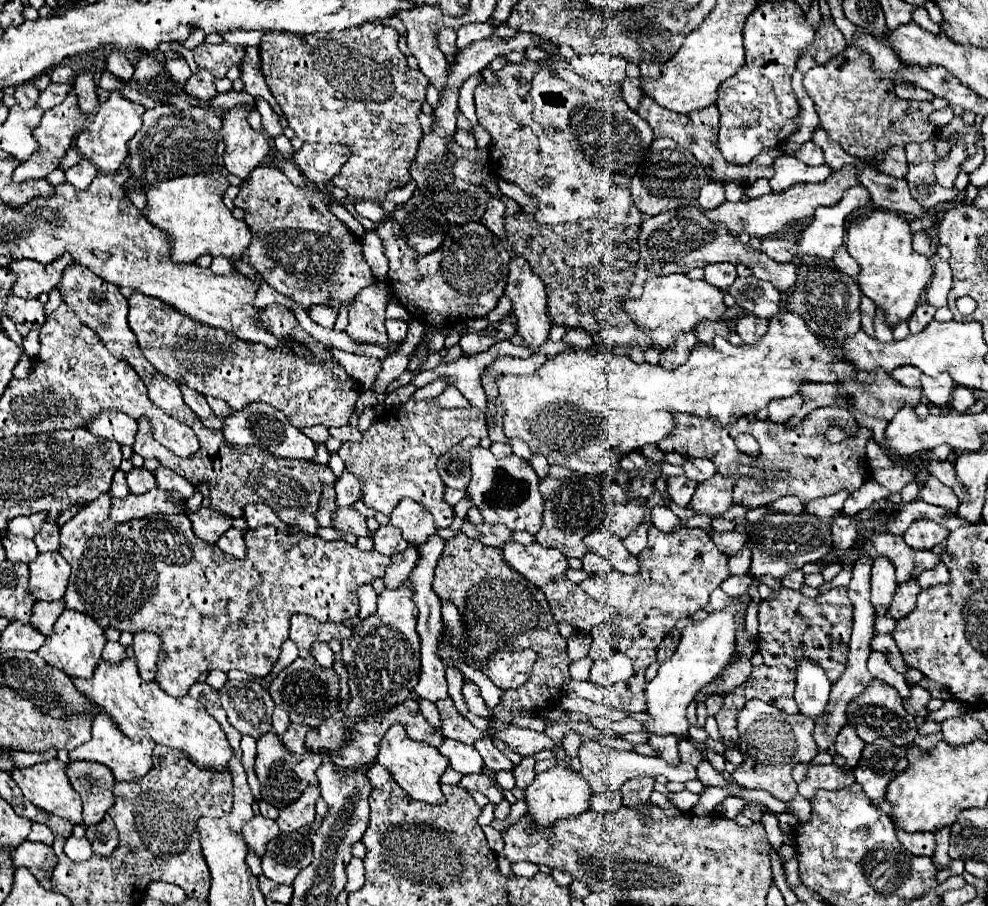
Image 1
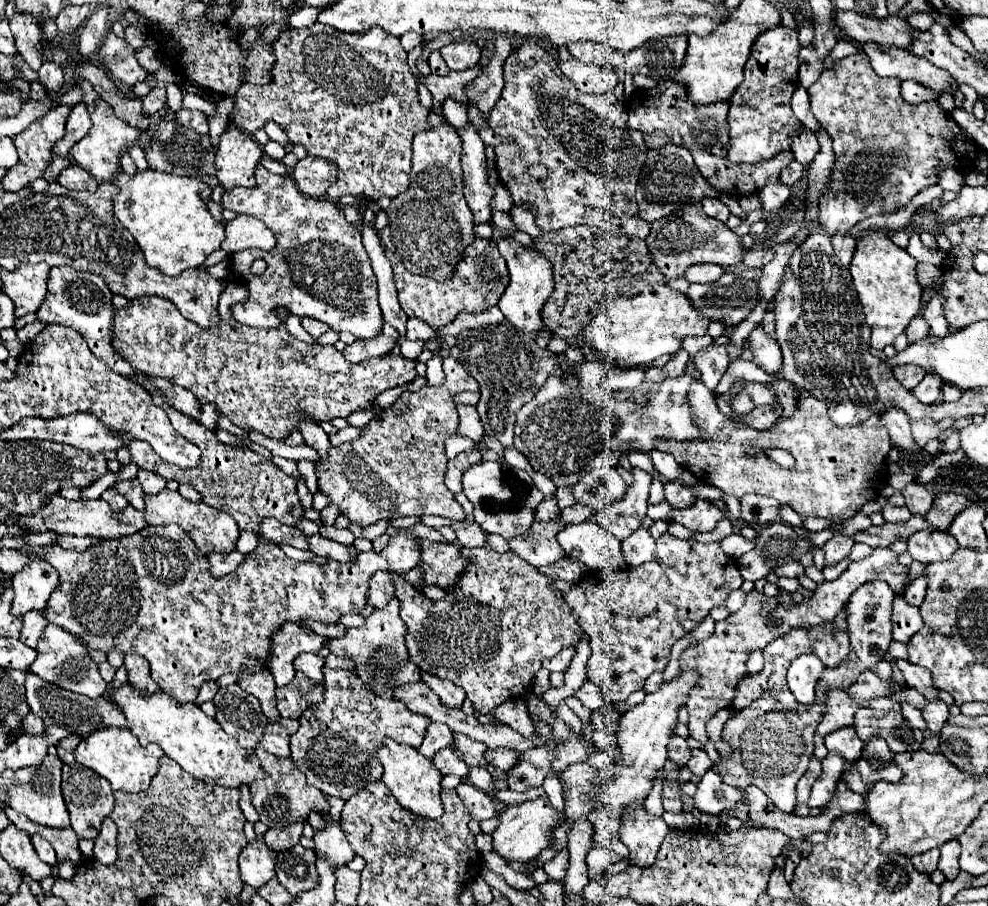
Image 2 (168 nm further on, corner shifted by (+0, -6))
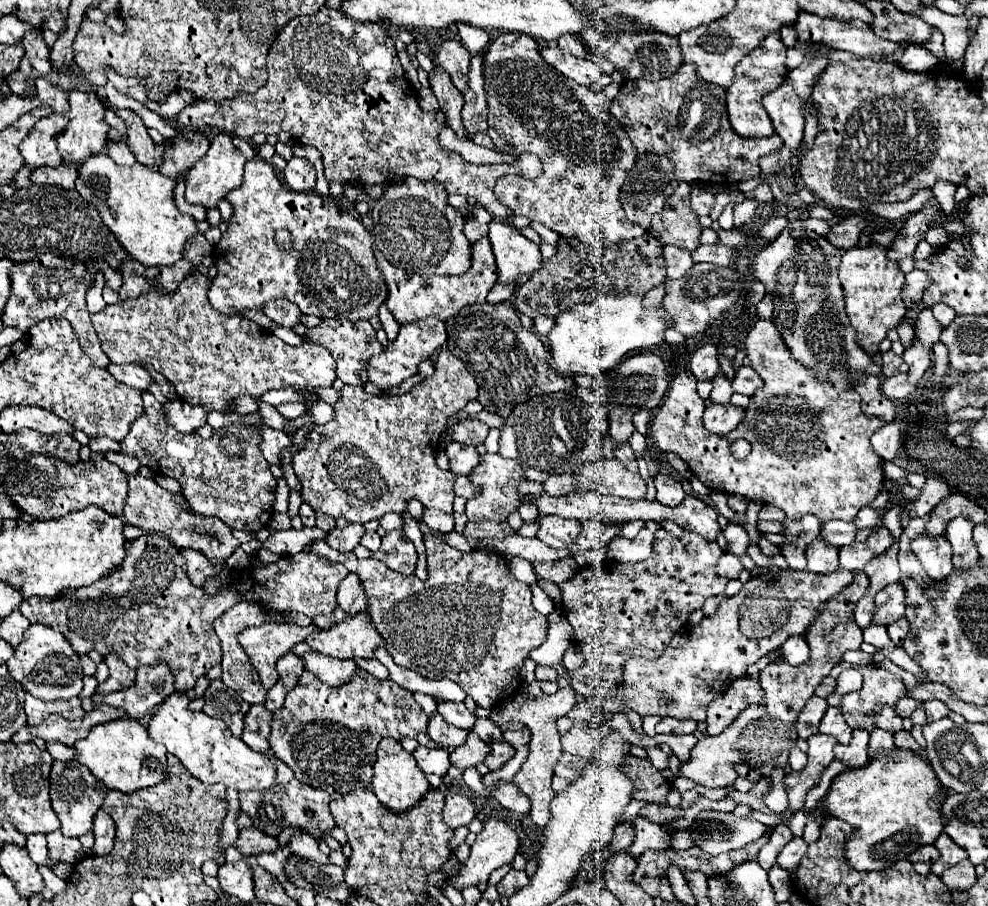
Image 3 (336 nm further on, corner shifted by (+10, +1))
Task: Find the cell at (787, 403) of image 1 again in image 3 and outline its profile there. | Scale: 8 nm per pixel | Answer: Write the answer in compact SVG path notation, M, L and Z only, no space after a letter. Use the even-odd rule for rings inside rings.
M710 403L704 411L704 427L716 435L726 435L744 421L744 415L746 409L736 407L732 403L728 405Z

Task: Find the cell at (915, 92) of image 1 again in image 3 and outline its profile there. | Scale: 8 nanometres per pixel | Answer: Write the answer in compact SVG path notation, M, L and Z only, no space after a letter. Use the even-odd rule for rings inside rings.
M908 45L900 59L900 65L910 73L928 73L928 69L934 69L938 65L938 59L926 47Z

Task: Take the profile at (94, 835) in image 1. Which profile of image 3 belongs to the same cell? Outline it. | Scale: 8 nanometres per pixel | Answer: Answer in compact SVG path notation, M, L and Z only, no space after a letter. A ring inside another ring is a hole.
M102 809L96 813L94 817L94 827L92 827L92 833L94 833L94 847L92 847L92 853L94 855L108 855L110 849L112 849L112 843L114 843L114 821L108 813L104 813Z

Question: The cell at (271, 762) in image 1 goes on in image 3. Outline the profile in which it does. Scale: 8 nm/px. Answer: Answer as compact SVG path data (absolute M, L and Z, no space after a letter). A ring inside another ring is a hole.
M268 753L268 757L276 765L276 785L266 791L240 791L242 811L248 817L252 817L254 827L268 833L268 835L278 835L288 825L304 827L304 831L308 831L314 837L330 833L330 829L336 825L330 811L328 811L330 795L322 789L314 789L310 785L300 783L294 777L292 769L286 763L282 763L278 757L274 757L272 753Z

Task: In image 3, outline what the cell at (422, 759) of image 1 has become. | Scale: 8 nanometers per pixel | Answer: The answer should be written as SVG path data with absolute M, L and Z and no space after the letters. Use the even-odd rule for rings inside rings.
M384 737L378 745L376 751L376 763L374 763L374 777L372 777L372 791L376 793L376 797L380 799L380 803L396 813L408 811L410 807L418 805L418 801L428 793L430 783L426 781L426 775L418 769L414 755L408 753L400 741Z

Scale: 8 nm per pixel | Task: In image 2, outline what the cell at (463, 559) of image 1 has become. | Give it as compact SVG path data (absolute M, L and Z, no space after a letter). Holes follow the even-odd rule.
M418 540L418 544L422 584L436 584L446 590L454 586L466 568L466 560L460 556L462 548L458 544L438 544L430 540Z

